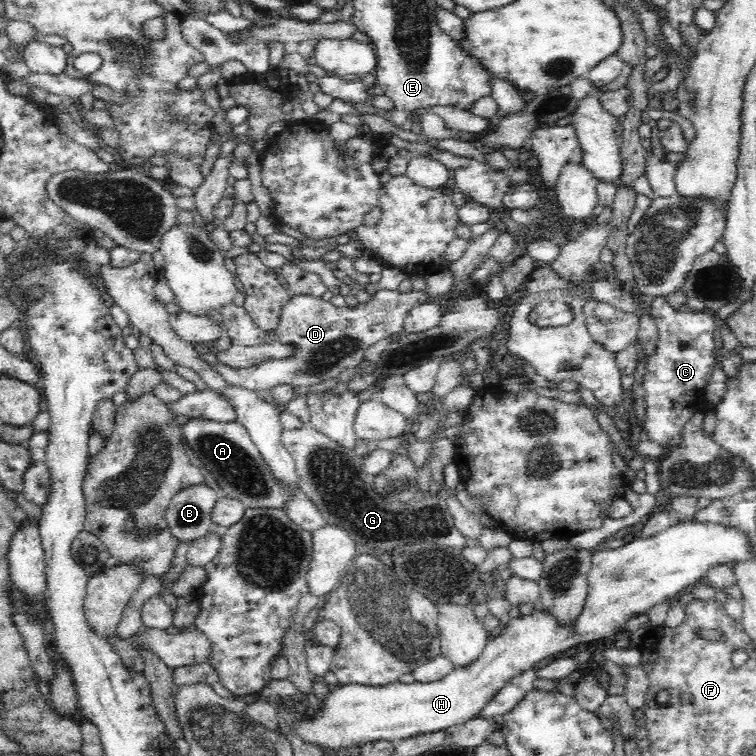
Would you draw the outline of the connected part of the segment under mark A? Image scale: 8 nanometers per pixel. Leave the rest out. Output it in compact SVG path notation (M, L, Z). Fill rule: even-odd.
M188 418L182 428L184 439L203 467L212 473L216 484L224 490L224 496L241 500L247 508L284 509L296 496L296 492L301 490L298 484L284 484L274 475L248 431L238 421L230 423Z

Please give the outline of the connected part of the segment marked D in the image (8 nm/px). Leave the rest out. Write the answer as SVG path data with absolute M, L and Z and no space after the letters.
M381 289L368 296L366 302L354 308L334 306L332 302L308 294L293 295L284 305L280 322L274 330L264 330L250 316L244 305L230 302L218 307L226 334L232 345L257 346L279 343L288 345L294 352L286 358L262 360L248 368L231 368L224 364L213 364L223 374L227 384L242 386L250 391L270 390L288 386L303 392L310 386L336 379L344 370L364 362L364 354L370 346L403 330L403 322L410 308L428 302L426 289L400 294L397 290Z

